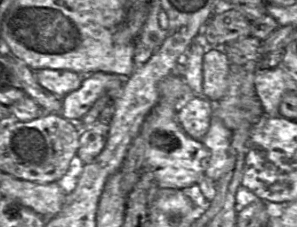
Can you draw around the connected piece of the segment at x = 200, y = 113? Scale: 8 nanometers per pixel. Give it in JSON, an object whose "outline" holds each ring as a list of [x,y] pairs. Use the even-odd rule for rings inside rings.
{"outline":[[[194,97],[178,108],[176,118],[187,135],[201,141],[209,130],[212,112],[213,103],[204,97]]]}

